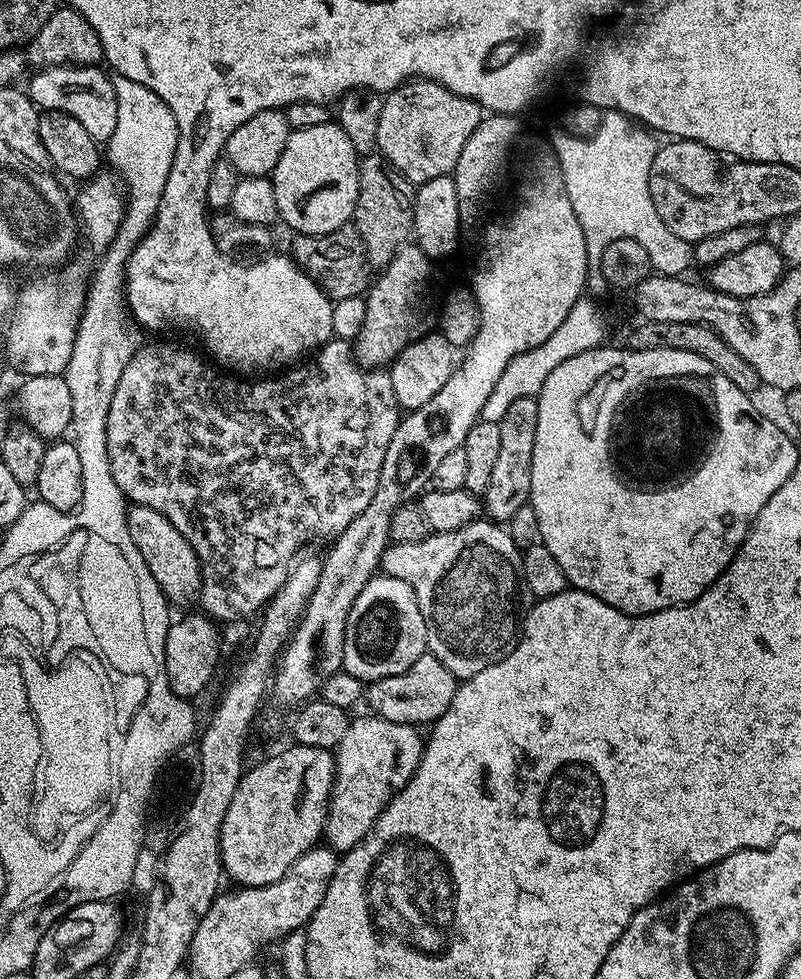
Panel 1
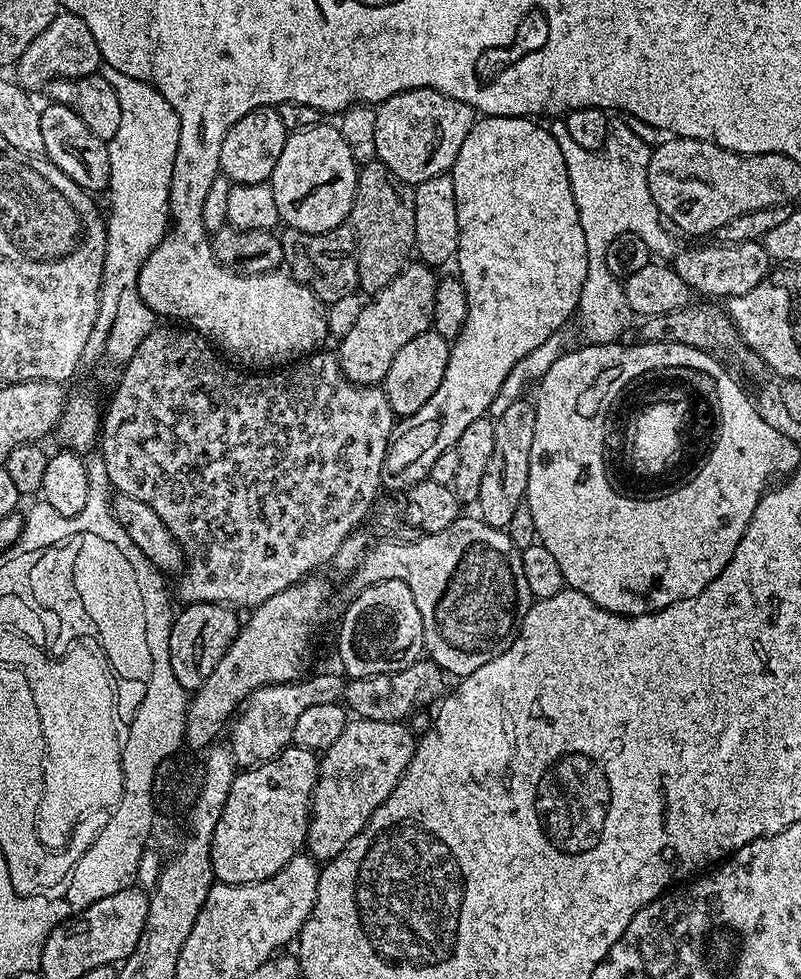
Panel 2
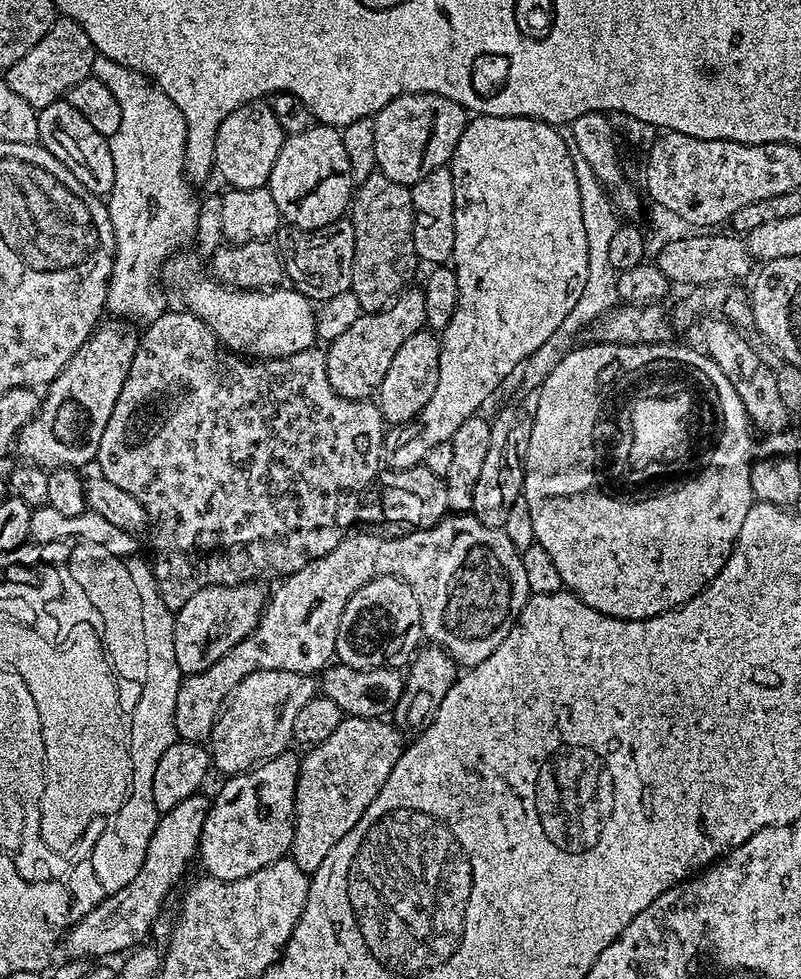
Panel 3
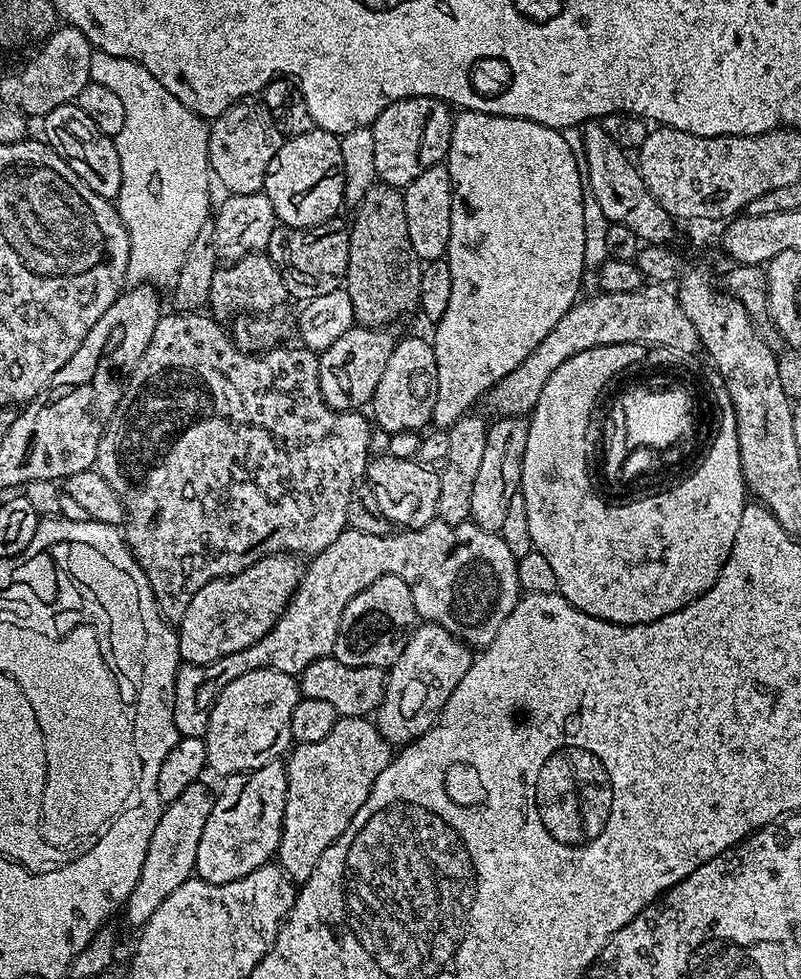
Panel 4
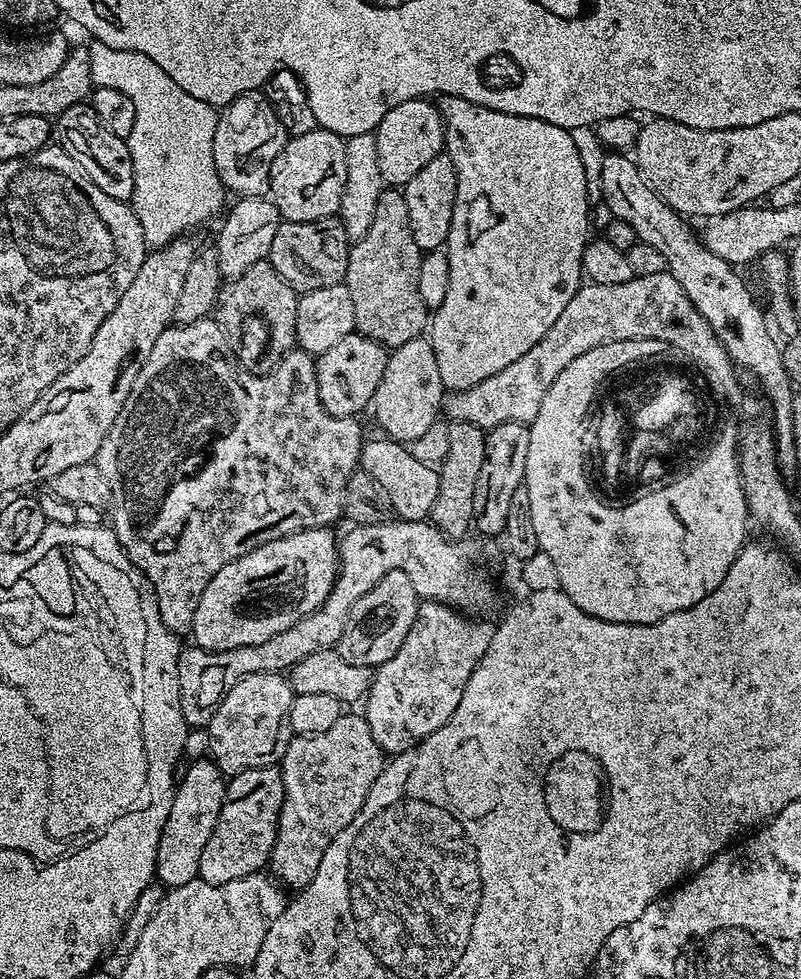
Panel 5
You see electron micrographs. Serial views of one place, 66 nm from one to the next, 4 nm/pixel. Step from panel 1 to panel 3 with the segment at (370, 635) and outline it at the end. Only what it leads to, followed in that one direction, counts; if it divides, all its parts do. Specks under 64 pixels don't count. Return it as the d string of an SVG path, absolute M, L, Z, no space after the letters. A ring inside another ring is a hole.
M383 576L362 586L362 590L358 590L354 598L346 602L346 610L338 626L335 659L351 668L403 669L421 647L420 636L422 637L420 611L418 610L418 598L414 598L414 590L410 590L410 586L406 586L406 582L398 578Z

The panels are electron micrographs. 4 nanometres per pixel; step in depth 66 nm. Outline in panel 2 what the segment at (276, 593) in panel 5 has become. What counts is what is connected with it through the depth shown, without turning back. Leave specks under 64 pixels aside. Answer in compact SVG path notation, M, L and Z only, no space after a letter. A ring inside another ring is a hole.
M188 604L180 613L175 613L172 620L172 629L170 630L170 670L174 670L174 678L184 688L184 691L191 694L210 678L210 670L222 662L222 654L226 654L229 644L235 640L242 627L241 617L238 615L235 607L226 604Z

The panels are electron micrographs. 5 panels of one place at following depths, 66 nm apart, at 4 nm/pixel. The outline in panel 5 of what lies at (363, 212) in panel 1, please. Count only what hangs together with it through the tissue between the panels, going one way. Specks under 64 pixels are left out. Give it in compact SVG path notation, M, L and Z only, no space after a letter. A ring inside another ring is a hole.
M388 186L374 206L370 228L348 249L348 265L342 283L350 290L354 305L355 331L393 349L411 340L421 339L420 332L429 327L430 310L418 298L418 266L421 251L410 234L406 218L404 193L399 187Z

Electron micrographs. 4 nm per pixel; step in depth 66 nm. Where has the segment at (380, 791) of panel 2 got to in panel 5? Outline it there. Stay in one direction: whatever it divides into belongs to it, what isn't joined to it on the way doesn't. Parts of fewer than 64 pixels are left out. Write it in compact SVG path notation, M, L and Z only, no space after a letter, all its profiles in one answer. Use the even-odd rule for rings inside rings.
M342 714L334 726L313 736L293 735L278 760L284 800L276 819L276 837L270 855L271 875L281 885L303 886L314 878L322 854L337 832L354 822L370 786L386 763L363 715Z

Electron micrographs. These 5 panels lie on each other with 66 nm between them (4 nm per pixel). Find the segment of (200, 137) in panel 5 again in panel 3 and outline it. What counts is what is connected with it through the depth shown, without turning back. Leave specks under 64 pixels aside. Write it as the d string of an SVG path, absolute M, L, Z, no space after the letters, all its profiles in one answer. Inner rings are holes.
M97 55L94 66L92 67L92 76L95 77L95 79L101 80L101 82L110 89L110 94L114 94L114 98L118 98L118 102L122 106L122 126L118 126L118 130L111 136L108 142L110 154L114 154L114 186L106 197L106 203L108 213L110 214L110 222L114 226L114 234L116 235L116 257L114 258L114 270L108 283L108 303L106 308L109 313L113 312L113 314L116 315L113 317L123 318L128 322L133 322L132 320L151 322L158 319L166 310L163 294L156 292L156 280L158 284L158 277L161 275L168 257L179 253L181 249L183 249L180 248L183 244L191 245L193 243L196 235L196 227L198 226L198 210L200 209L200 205L197 197L192 197L191 190L193 191L193 189L190 187L189 181L184 175L184 155L186 154L186 134L188 133L186 118L182 118L182 110L178 110L178 106L174 106L174 102L170 102L170 98L166 98L164 91L156 87L147 76L143 76L140 72L130 70L110 58Z

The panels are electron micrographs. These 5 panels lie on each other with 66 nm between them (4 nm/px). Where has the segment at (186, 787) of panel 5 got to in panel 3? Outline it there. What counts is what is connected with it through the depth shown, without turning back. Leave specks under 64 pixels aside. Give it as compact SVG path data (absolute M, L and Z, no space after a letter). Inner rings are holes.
M196 793L172 810L163 813L151 835L147 846L146 858L143 859L143 869L138 872L134 882L110 896L104 897L91 911L65 933L62 948L66 950L69 959L92 956L108 956L131 951L141 945L155 922L168 892L179 882L187 870L190 860L194 860L199 851L202 826L211 808L211 799L203 793Z

